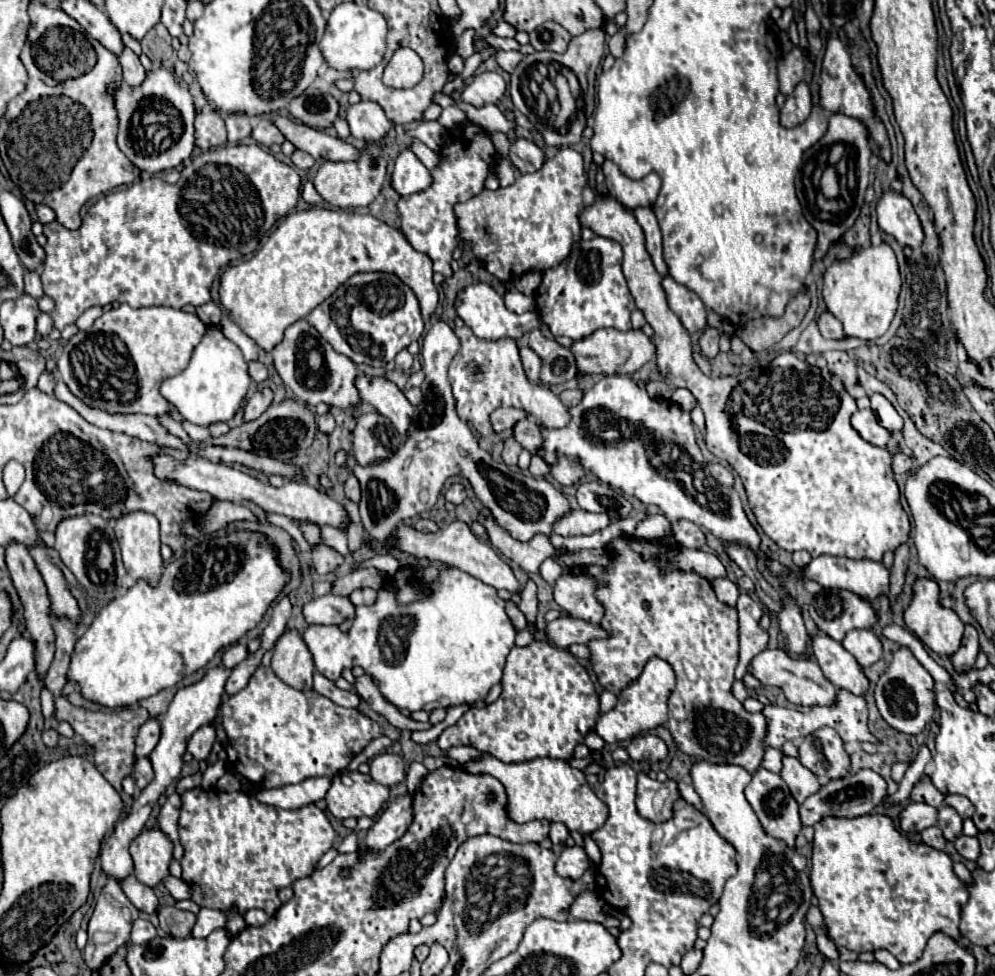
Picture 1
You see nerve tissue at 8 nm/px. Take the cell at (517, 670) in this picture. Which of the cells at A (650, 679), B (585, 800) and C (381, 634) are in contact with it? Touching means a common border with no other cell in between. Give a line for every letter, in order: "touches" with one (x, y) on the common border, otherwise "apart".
A: touches (595, 721)
B: touches (523, 761)
C: touches (505, 662)

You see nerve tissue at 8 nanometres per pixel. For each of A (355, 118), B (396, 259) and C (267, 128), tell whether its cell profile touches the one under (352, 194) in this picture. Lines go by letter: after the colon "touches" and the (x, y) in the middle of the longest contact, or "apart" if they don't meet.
A: touches (374, 143)
B: touches (341, 208)
C: apart

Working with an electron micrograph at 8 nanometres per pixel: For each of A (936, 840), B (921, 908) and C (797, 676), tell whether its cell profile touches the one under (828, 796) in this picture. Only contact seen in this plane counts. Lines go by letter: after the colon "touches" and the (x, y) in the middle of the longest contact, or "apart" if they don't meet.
A: apart
B: touches (842, 817)
C: apart

